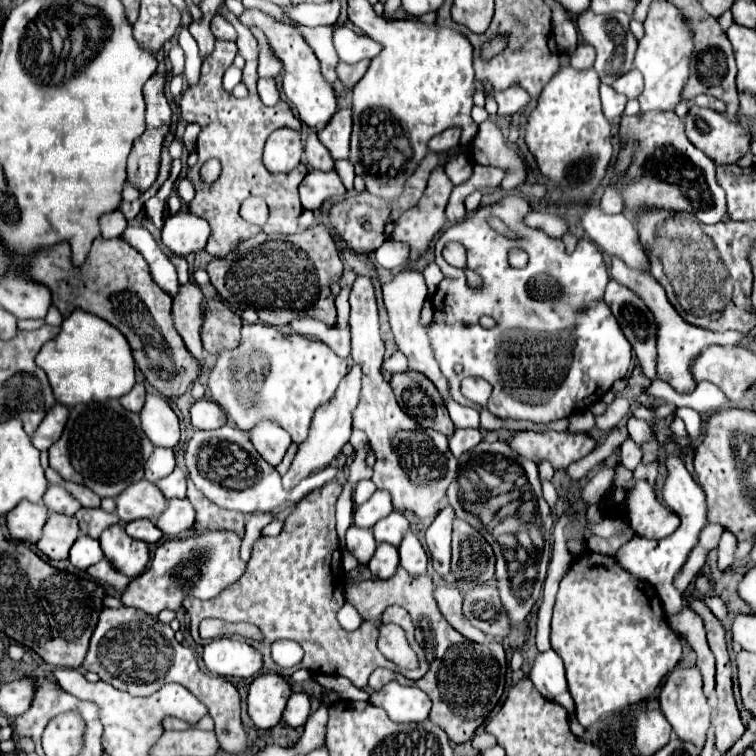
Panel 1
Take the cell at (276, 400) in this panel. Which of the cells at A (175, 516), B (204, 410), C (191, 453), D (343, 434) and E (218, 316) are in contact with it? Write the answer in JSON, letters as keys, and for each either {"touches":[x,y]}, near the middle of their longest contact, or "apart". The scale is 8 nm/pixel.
{"A":"apart","B":{"touches":[222,409]},"C":{"touches":[238,427]},"D":{"touches":[319,407]},"E":{"touches":[236,346]}}

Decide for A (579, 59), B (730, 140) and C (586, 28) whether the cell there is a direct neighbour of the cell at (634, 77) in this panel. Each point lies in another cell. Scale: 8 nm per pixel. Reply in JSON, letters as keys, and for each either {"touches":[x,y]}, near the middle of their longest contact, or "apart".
{"A":"apart","B":"apart","C":{"touches":[621,75]}}

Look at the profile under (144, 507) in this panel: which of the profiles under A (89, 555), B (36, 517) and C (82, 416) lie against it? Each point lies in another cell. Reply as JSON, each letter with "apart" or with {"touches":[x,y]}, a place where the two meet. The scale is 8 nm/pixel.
{"A":"apart","B":"apart","C":{"touches":[127,487]}}

